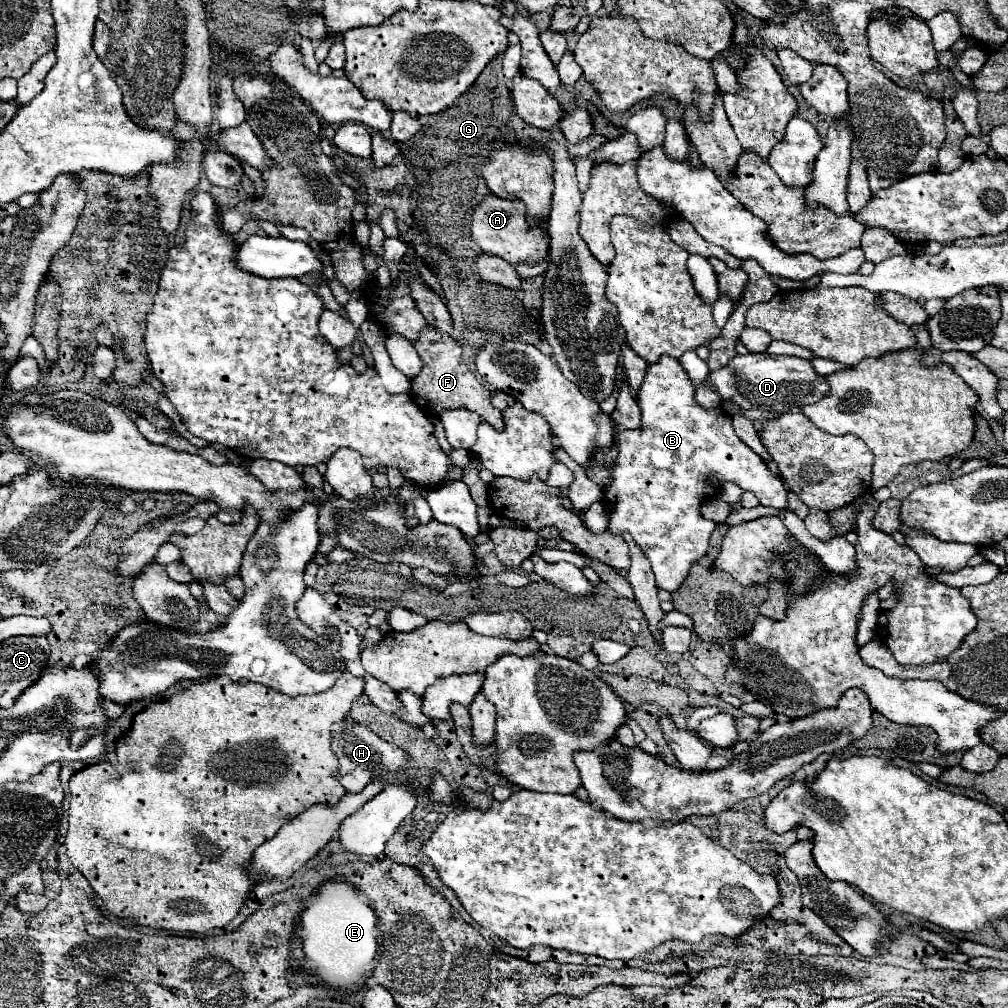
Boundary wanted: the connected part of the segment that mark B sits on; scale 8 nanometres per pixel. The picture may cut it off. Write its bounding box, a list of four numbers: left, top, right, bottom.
[606,355,788,593]

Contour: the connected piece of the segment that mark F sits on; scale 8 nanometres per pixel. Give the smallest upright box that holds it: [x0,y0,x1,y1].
[410,327,504,431]

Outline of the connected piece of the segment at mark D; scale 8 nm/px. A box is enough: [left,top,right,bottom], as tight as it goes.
[708,353,828,413]

